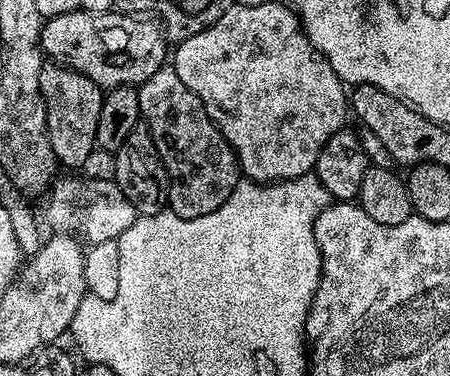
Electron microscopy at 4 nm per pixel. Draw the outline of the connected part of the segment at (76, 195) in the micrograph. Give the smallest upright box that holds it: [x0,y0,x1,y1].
[48,179,137,245]

